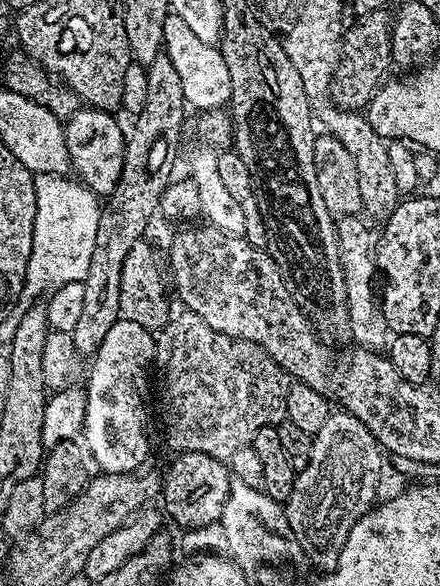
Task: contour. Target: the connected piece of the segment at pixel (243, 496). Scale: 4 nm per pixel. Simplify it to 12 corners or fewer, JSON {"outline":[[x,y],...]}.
{"outline":[[231,479],[221,521],[240,567],[299,550],[284,503]]}

